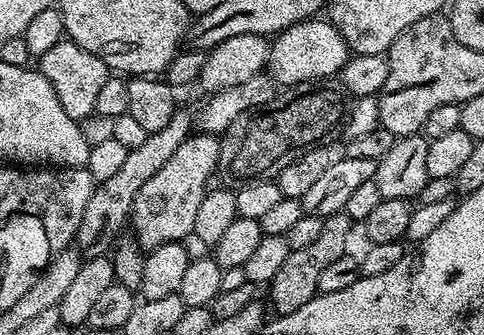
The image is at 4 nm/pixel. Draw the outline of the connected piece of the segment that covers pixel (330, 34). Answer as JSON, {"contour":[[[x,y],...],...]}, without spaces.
{"contour":[[[313,19],[283,29],[271,38],[267,72],[280,87],[320,83],[325,80],[323,77],[335,78],[342,66],[348,62],[349,56],[348,45],[332,22],[327,19]]]}

